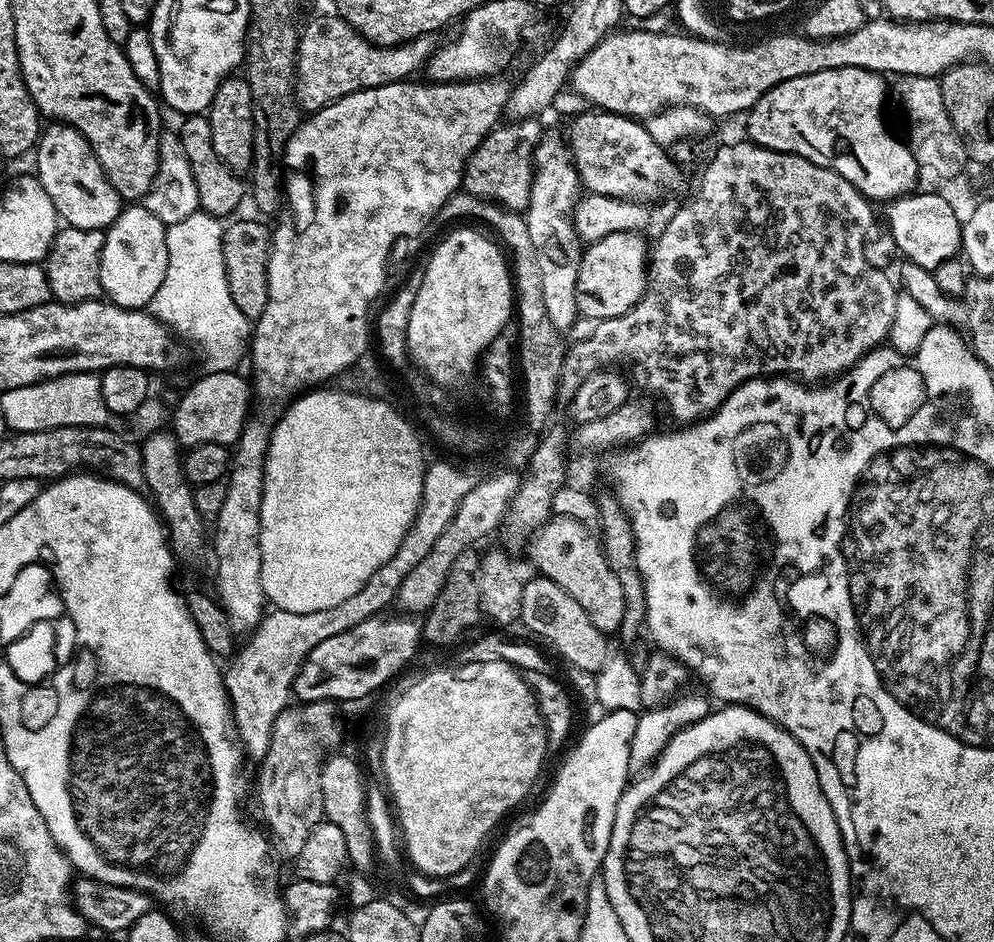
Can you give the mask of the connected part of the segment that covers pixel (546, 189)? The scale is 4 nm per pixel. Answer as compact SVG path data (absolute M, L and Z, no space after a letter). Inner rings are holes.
M545 131L540 137L540 145L532 159L534 171L530 186L530 202L526 209L526 219L531 241L538 252L542 266L543 301L550 322L561 334L575 326L580 316L576 305L578 270L582 255L582 241L576 232L573 212L582 197L582 185L576 168L572 165L572 154L563 135Z

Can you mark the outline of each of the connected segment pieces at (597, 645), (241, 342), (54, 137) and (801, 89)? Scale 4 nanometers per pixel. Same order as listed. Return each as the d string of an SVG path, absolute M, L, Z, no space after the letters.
M539 574L533 575L533 577L533 580L530 580L530 578L524 580L524 589L522 590L522 614L520 615L519 623L521 625L525 624L525 626L528 627L534 635L541 636L546 643L552 644L553 650L556 651L562 659L569 660L574 667L581 668L582 671L589 672L589 674L599 672L600 667L608 661L608 657L610 655L610 649L608 649L609 637L605 635L605 633L600 632L598 630L598 626L594 626L594 622L590 622L590 618L586 614L586 610L582 610L582 606L578 606L578 602L574 602L574 598L570 598L570 594L566 594L566 590L562 590L562 586L558 586L554 582L550 582L550 578L546 578L545 576L541 576Z
M195 212L190 218L182 218L182 222L167 225L166 238L166 278L162 278L162 286L158 286L158 294L154 294L150 311L165 328L177 337L185 336L192 344L200 347L204 355L205 369L208 372L230 372L237 367L240 355L245 355L246 341L250 336L250 321L238 306L234 306L234 298L230 298L230 286L226 282L226 266L222 262L222 238L225 225L221 217L211 216L208 212Z
M52 122L41 131L36 141L34 175L40 182L43 195L52 208L64 219L63 223L78 230L106 230L120 217L122 201L118 190L110 186L90 142L77 128Z
M835 68L782 81L769 92L762 94L747 113L747 139L753 144L761 144L764 148L789 152L818 166L834 170L839 176L846 178L850 186L868 197L869 201L891 202L897 196L907 196L917 187L918 165L907 143L903 139L895 140L884 121L884 99L888 96L884 80L881 73L865 68Z

